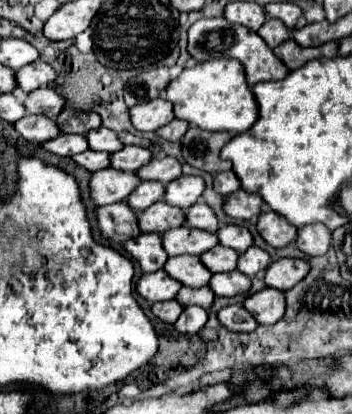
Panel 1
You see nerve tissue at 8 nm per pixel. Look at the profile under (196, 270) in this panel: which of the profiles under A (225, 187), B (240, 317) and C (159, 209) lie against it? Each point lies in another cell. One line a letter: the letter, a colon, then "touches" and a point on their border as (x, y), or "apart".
A: apart
B: apart
C: apart

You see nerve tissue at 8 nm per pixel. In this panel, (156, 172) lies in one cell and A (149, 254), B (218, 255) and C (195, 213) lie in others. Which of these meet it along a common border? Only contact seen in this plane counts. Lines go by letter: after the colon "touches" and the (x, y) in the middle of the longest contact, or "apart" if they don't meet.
A: apart
B: apart
C: apart

